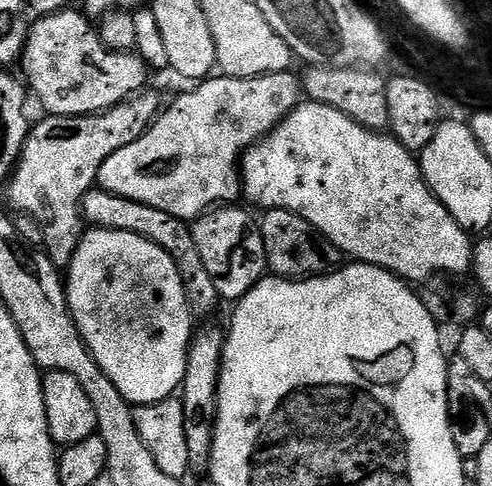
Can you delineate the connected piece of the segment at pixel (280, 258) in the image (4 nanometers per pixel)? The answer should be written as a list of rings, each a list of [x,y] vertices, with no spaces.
[[[268,209],[261,215],[266,264],[273,276],[291,279],[322,277],[343,264],[343,253],[324,235],[320,235],[320,231],[316,231],[308,219],[300,219],[300,215],[283,209]]]

